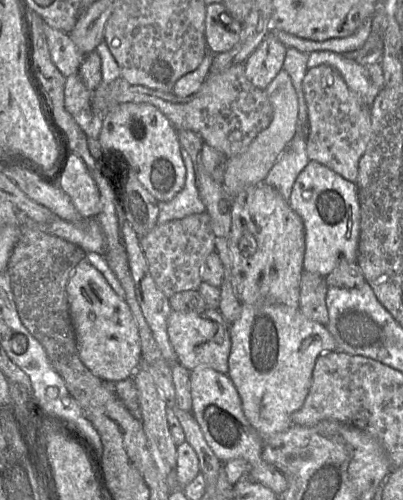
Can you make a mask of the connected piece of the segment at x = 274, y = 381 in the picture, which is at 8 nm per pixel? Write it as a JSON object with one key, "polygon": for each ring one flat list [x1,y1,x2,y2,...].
{"polygon":[[242,304,242,311,239,318,233,324,230,325,230,335,231,335,231,351,229,355,228,376,234,383,239,393,245,417,252,425,252,427,257,431,257,433,260,435,264,442,271,436,283,432,293,425,291,420,292,414,301,408,309,393,312,381,313,368,315,366,316,359,323,353,336,351,337,350,336,342,325,326,305,317,301,313,299,308,292,308,281,304,254,304,254,305]]}

